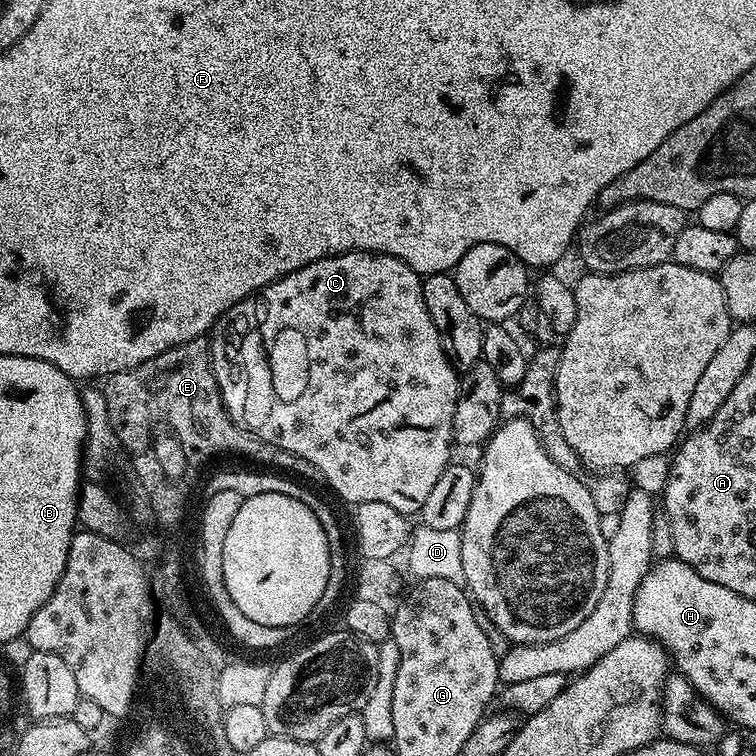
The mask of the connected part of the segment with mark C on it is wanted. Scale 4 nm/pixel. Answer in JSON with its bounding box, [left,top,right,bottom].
[210,252,460,514]

